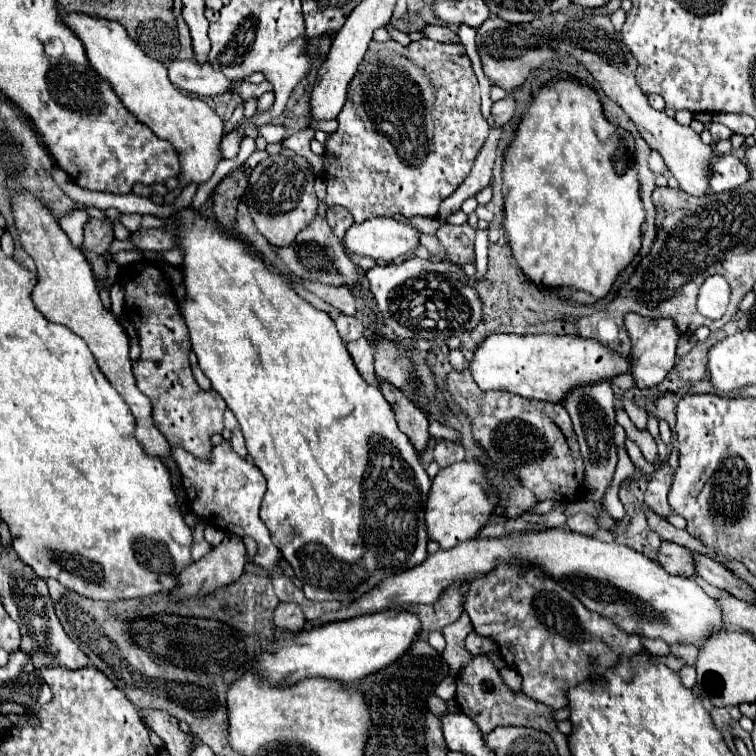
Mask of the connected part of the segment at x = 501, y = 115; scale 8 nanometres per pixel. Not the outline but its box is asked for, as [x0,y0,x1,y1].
[491,96,515,126]

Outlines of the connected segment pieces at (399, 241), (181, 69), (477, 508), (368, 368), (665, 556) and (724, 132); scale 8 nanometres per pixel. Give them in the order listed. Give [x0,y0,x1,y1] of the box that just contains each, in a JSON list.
[[345,218,417,262],[169,60,233,96],[425,460,497,550],[347,338,377,384],[657,542,695,578],[709,122,733,142]]

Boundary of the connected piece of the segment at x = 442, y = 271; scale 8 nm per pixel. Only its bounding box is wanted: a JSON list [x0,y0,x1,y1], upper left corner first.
[365,258,483,340]

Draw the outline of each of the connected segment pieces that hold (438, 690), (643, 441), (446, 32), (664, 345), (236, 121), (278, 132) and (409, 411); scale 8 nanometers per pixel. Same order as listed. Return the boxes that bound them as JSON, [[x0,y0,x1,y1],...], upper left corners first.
[[435,676,456,700],[615,409,659,463],[419,24,459,42],[625,314,679,388],[224,103,244,135],[259,124,285,142],[379,382,429,452]]

